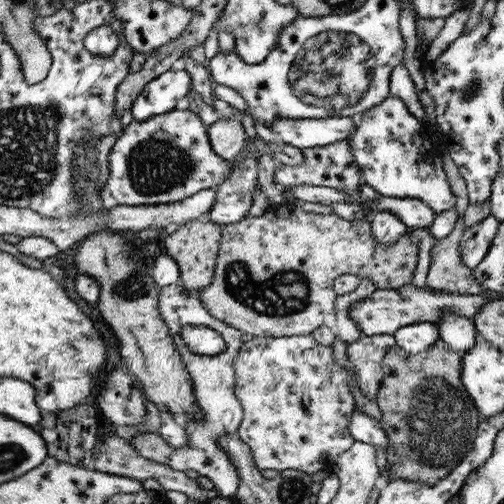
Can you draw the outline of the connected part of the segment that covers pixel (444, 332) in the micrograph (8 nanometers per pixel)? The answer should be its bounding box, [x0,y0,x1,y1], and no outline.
[436,310,477,354]

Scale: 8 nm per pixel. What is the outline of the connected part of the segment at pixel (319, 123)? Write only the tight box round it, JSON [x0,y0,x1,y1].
[270,116,358,148]

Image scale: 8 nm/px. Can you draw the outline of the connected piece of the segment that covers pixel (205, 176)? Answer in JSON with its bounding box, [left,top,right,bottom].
[106,109,233,205]

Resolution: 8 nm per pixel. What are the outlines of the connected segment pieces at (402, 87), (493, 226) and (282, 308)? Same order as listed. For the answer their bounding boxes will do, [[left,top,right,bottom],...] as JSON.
[[389,63,425,120],[460,214,501,269],[197,205,418,338]]

